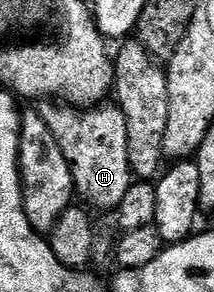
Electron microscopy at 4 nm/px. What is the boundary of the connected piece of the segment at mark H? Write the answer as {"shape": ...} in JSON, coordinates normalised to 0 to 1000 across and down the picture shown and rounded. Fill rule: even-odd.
{"shape":[[[308,360],[294,370],[290,384],[229,384],[224,418],[257,469],[271,473],[271,493],[290,500],[290,517],[346,579],[346,637],[360,664],[379,678],[388,668],[407,682],[397,692],[425,712],[542,716],[561,688],[579,688],[579,661],[598,661],[617,623],[589,394],[561,373],[533,373],[533,380],[383,373],[360,384],[360,408],[346,397],[355,380],[341,363]],[[439,449],[458,449],[458,462]]]}

